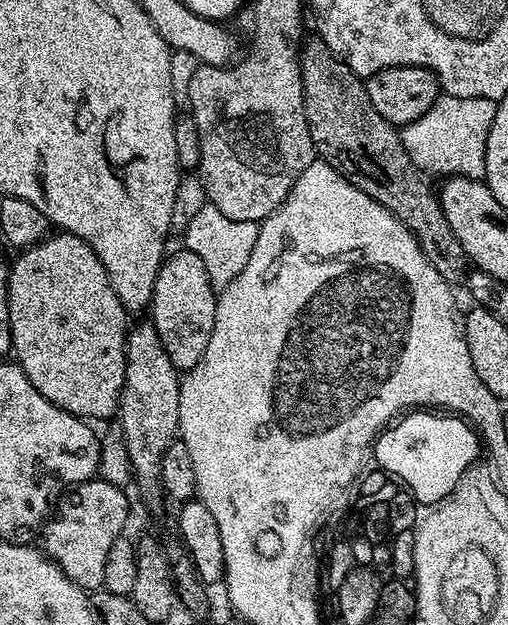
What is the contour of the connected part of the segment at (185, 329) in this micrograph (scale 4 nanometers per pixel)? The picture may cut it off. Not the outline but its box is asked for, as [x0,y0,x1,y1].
[150,247,218,371]

